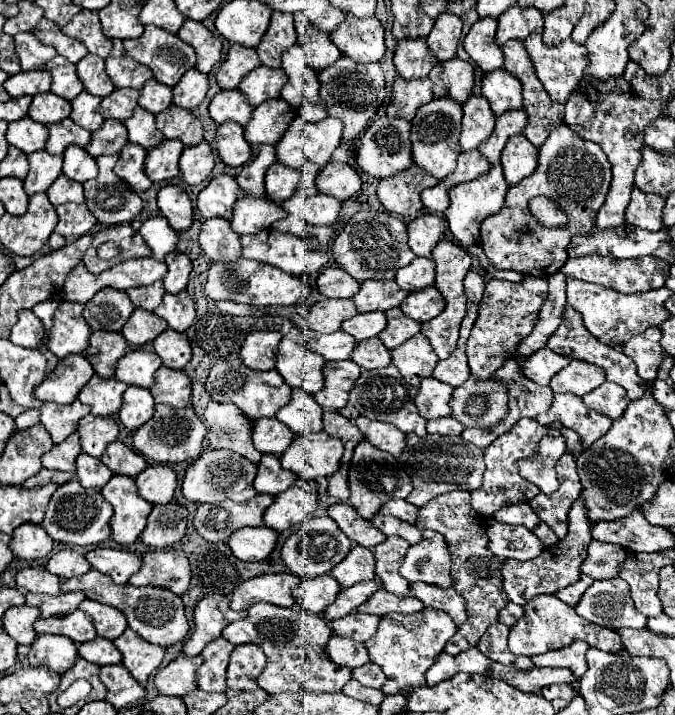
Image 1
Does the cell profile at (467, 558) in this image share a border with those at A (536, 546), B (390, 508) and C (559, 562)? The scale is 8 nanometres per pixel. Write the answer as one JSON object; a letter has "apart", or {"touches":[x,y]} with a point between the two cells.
{"A":{"touches":[487,542]},"B":{"touches":[416,516]},"C":{"touches":[502,581]}}

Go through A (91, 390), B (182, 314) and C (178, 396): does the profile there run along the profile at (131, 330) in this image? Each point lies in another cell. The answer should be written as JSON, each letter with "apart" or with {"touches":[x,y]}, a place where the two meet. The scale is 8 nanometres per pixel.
{"A":"apart","B":{"touches":[162,318]},"C":"apart"}

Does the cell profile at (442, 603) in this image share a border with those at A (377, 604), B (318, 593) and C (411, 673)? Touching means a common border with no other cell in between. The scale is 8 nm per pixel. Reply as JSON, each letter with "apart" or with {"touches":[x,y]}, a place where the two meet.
{"A":{"touches":[419,599]},"B":"apart","C":{"touches":[444,612]}}

